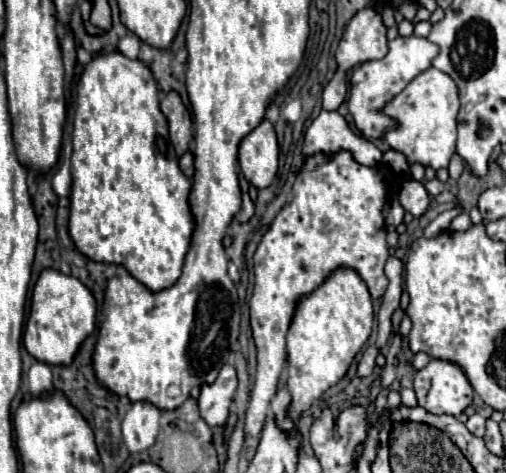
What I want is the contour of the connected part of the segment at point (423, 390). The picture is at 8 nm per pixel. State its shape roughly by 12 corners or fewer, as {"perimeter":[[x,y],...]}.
{"perimeter":[[430,360],[416,372],[418,406],[460,416],[472,386],[450,362]]}

